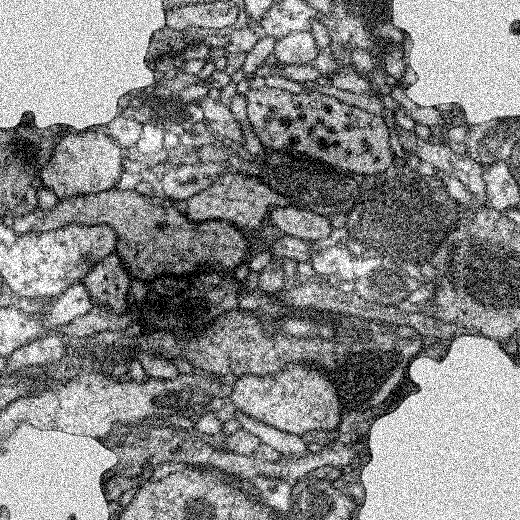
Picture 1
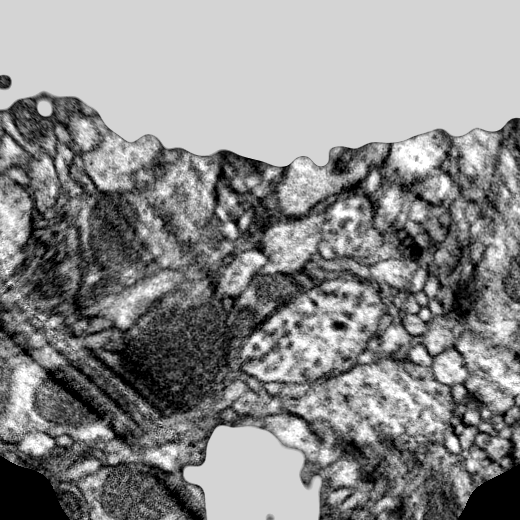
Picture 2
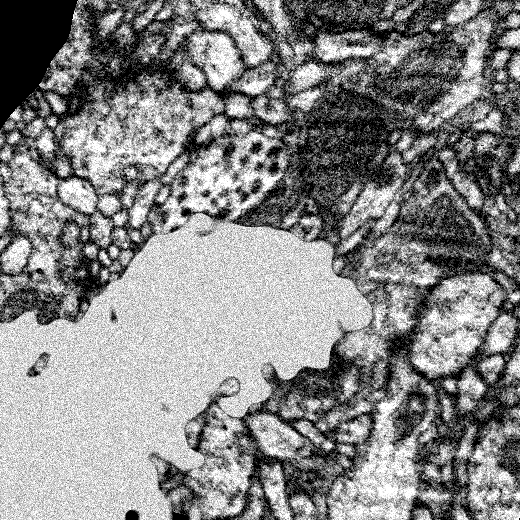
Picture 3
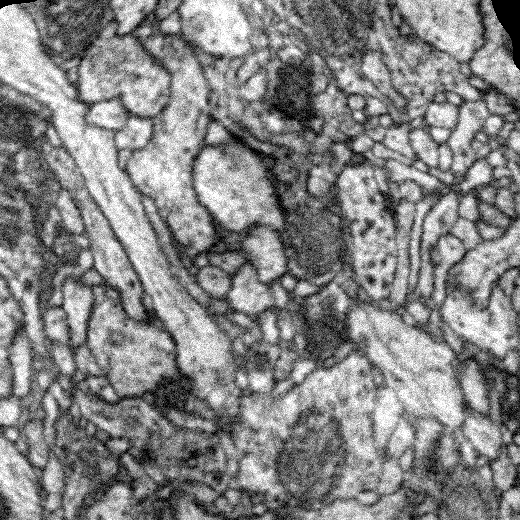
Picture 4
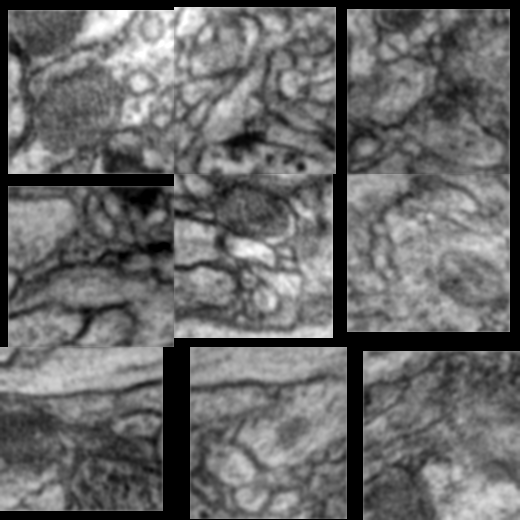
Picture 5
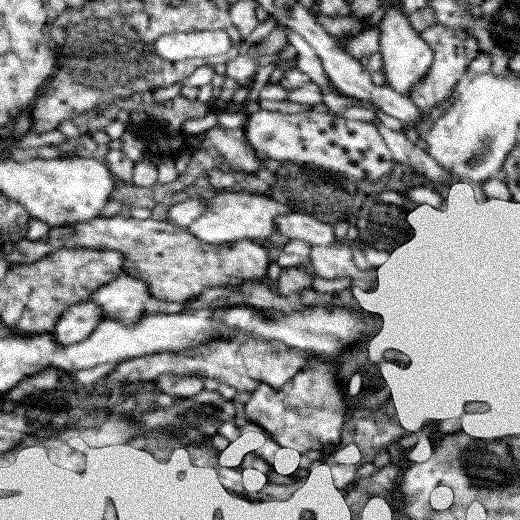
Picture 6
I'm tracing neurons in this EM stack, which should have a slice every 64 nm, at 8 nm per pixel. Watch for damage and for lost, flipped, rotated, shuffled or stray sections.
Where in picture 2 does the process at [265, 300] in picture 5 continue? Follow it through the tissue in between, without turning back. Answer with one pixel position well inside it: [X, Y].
[228, 204]

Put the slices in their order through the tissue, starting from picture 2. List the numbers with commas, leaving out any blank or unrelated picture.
2, 3, 1, 6, 4, 5

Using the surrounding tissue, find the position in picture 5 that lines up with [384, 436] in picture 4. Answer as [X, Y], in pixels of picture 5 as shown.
[462, 215]

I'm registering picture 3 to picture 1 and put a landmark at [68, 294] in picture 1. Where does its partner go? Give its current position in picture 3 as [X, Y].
[260, 469]

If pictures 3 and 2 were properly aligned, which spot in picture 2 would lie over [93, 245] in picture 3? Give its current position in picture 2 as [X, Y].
[444, 328]

